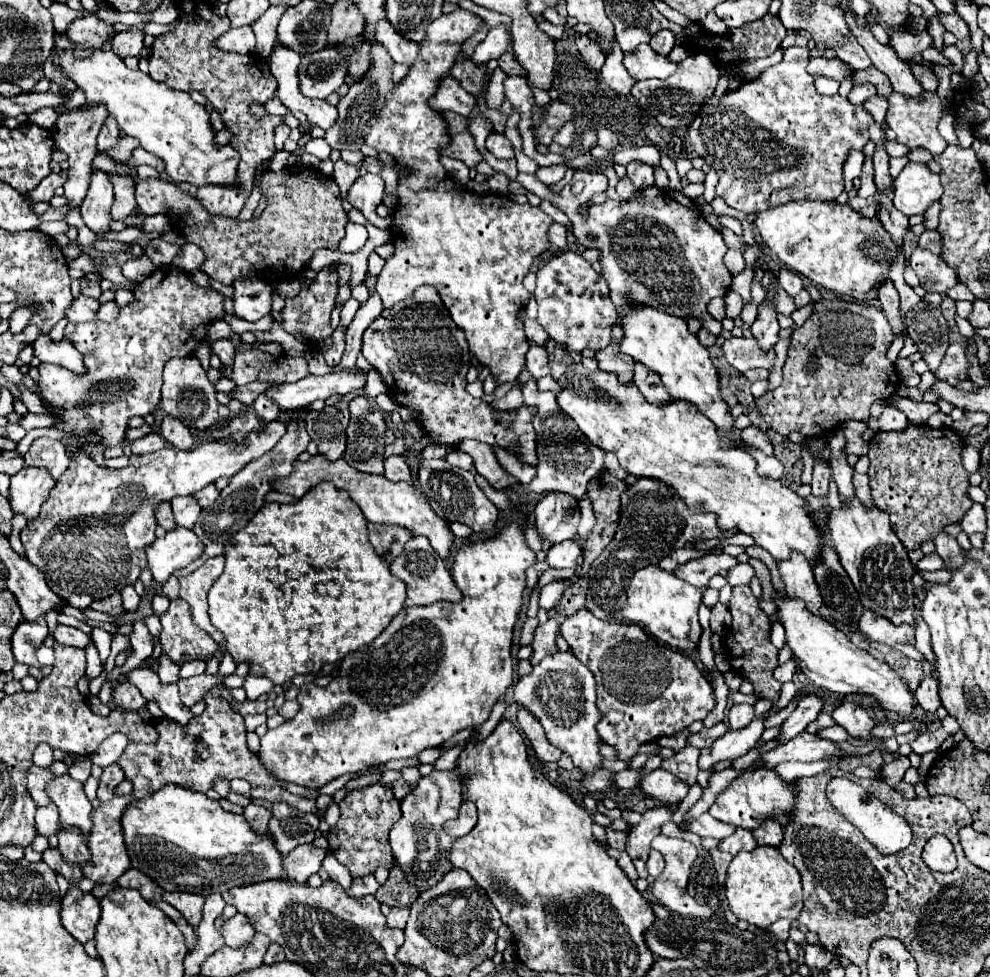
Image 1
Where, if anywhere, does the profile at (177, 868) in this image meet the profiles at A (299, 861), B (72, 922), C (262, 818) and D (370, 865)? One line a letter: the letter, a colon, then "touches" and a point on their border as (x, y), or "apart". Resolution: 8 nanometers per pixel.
A: touches (283, 868)
B: apart
C: touches (250, 826)
D: apart

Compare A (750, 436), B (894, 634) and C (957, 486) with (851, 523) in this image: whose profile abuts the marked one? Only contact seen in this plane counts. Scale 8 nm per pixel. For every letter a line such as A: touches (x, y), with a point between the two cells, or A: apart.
A: apart
B: touches (888, 618)
C: touches (891, 526)

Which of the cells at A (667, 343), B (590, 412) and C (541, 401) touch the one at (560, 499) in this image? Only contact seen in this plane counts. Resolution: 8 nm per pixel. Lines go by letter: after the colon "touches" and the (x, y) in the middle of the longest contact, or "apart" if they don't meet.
A: apart
B: apart
C: touches (566, 493)

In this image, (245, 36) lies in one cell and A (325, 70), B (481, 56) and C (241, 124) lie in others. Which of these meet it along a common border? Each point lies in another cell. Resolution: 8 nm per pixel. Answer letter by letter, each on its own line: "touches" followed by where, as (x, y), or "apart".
A: apart
B: apart
C: touches (228, 51)

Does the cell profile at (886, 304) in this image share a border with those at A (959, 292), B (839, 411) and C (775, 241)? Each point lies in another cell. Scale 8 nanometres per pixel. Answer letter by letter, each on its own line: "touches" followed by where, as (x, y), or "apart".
A: apart
B: touches (886, 318)
C: touches (879, 286)

